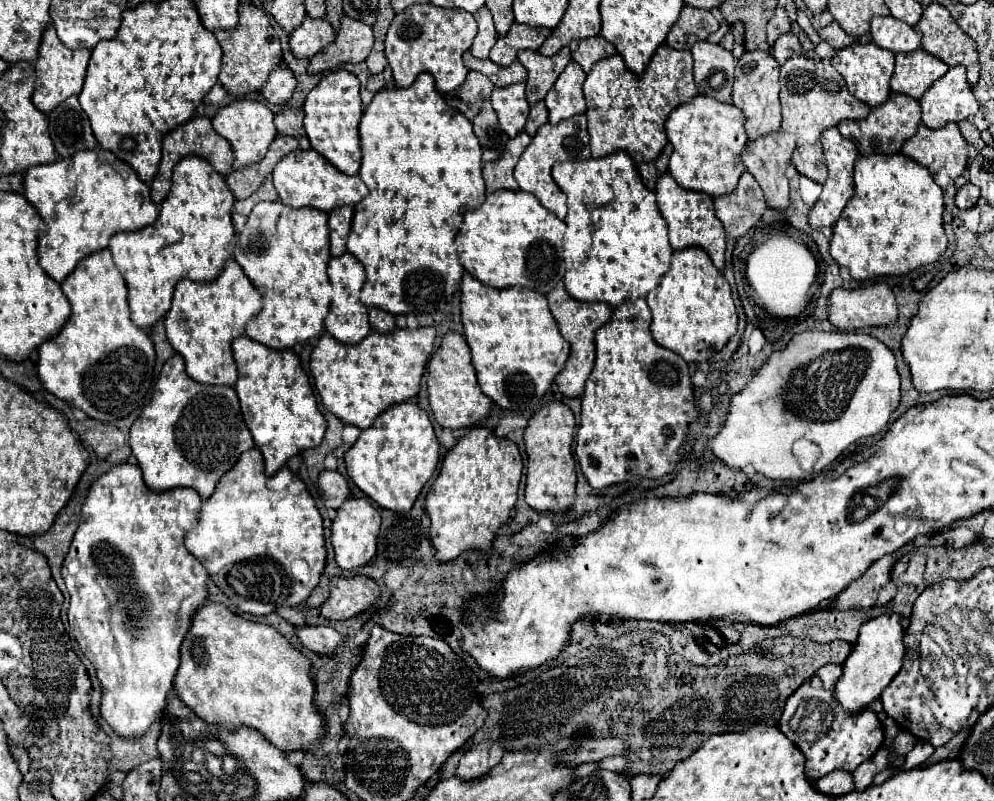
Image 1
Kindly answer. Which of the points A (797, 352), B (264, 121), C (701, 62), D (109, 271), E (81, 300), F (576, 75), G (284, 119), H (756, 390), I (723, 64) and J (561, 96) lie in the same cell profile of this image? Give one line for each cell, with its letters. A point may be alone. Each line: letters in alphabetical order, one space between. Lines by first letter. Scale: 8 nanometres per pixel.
A H
B
C I
D E
F J
G

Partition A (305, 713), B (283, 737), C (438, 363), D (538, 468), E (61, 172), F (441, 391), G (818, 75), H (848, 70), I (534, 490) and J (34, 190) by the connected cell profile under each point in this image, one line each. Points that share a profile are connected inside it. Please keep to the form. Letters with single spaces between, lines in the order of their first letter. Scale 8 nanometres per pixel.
A B
C F
D I
E J
G
H

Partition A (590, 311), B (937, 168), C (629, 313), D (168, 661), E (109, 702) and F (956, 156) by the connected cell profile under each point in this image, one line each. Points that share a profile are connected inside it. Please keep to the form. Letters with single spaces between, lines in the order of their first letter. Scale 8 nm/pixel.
A
B F
C
D E

